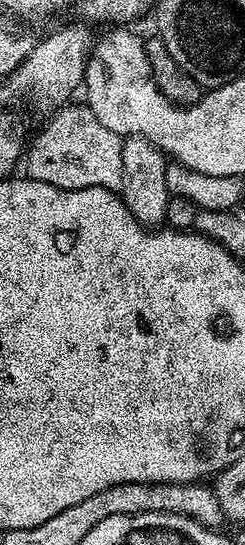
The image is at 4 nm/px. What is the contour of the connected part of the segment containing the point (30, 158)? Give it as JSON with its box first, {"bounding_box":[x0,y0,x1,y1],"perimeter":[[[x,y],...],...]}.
{"bounding_box":[24,104,123,190],"perimeter":[[[74,104],[61,106],[53,114],[55,117],[39,131],[38,138],[29,142],[24,153],[25,176],[31,181],[43,181],[61,189],[104,187],[121,190],[123,138],[108,131],[108,127],[104,127],[104,123],[92,115],[89,105]]]}

